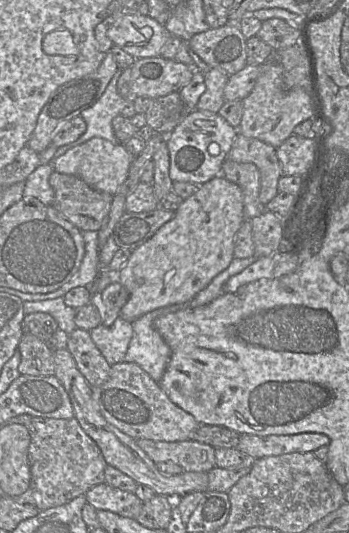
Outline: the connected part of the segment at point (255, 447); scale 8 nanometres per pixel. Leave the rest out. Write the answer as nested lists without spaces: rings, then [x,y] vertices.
[[[322,433],[268,436],[240,434],[236,448],[252,459],[260,459],[294,452],[313,452],[321,446],[328,446],[329,442],[330,438]]]

